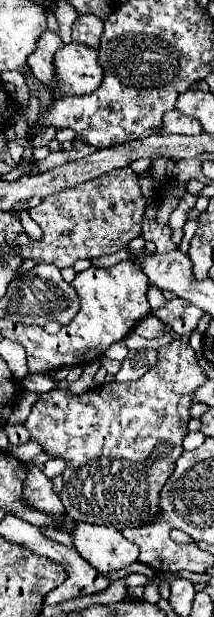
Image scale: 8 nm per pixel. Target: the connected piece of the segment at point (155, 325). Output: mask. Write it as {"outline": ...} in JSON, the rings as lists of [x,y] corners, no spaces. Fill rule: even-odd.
{"outline":[[[150,314],[150,316],[142,318],[142,320],[136,324],[134,332],[140,334],[142,338],[158,338],[158,336],[170,332],[170,326],[164,324],[164,322],[160,322],[154,314]]]}

